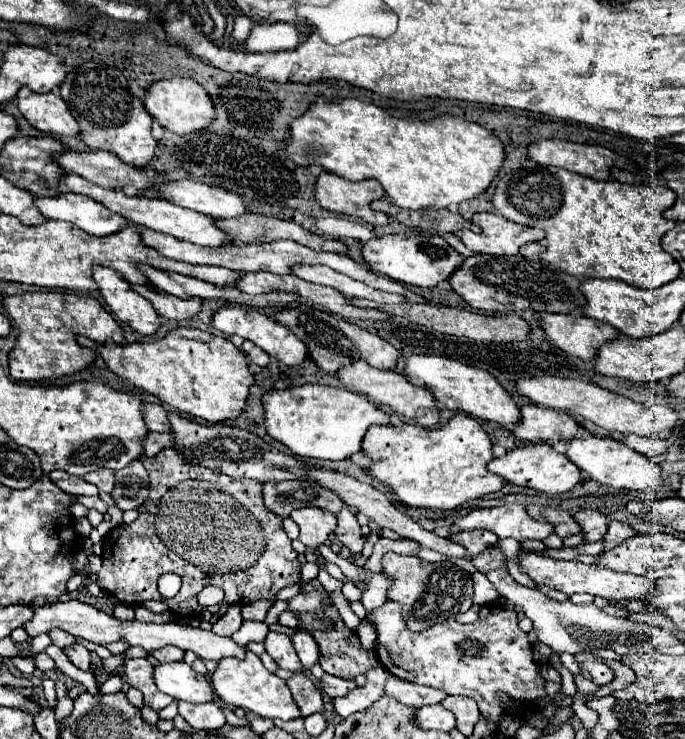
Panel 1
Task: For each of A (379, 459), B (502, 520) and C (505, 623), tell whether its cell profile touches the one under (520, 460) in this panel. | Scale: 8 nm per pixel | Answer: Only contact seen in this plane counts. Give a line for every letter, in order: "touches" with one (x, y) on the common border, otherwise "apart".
A: touches (493, 472)
B: apart
C: apart

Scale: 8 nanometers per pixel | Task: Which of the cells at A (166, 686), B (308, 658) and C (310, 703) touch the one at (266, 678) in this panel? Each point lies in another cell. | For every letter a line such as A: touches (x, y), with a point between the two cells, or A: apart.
A: touches (212, 688)
B: apart
C: touches (293, 698)

